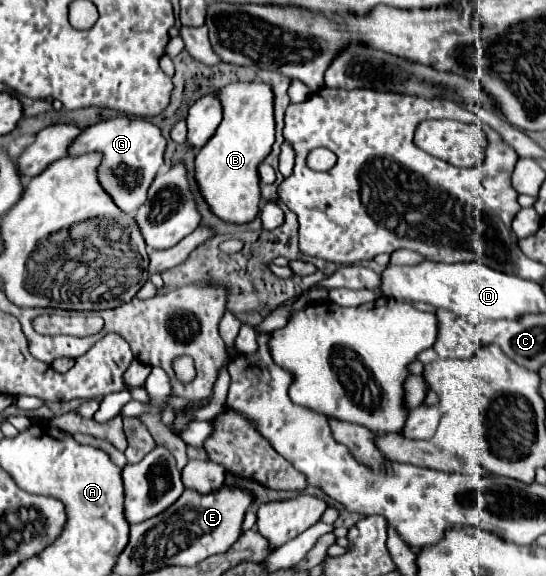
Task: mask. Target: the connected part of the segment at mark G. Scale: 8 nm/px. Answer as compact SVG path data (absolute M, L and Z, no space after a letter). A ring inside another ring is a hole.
M119 116L119 118L111 118L111 120L103 120L97 122L89 128L85 128L67 148L67 156L81 156L81 154L91 154L91 152L99 152L101 154L101 166L97 168L97 178L103 186L103 190L113 198L115 206L119 210L125 210L125 214L133 214L143 202L145 202L145 194L155 178L155 174L159 172L159 168L163 166L163 152L165 152L165 138L161 136L161 130L151 124L145 118L127 118L127 116ZM119 166L127 166L131 170L141 170L139 174L139 184L133 190L125 190L121 186L121 180L117 178L115 170Z

